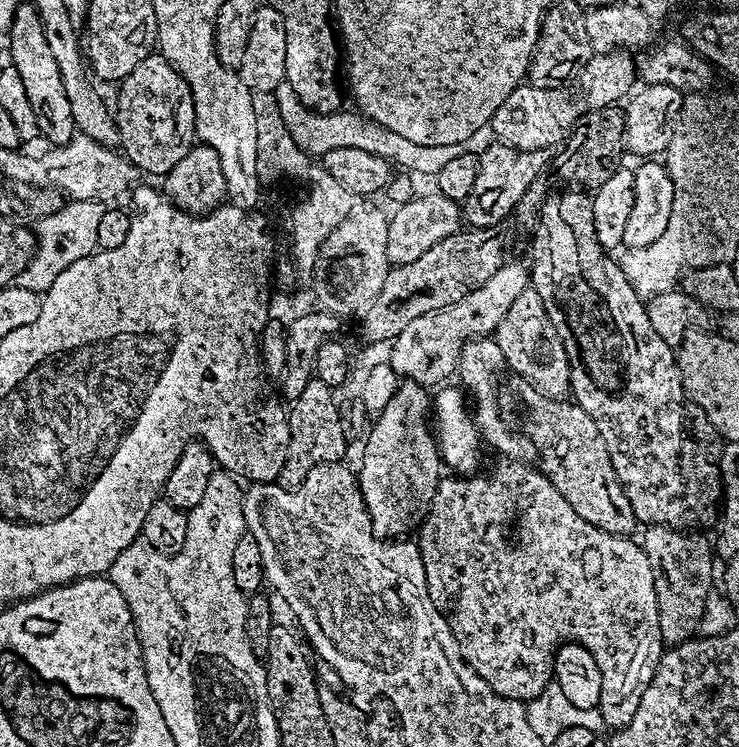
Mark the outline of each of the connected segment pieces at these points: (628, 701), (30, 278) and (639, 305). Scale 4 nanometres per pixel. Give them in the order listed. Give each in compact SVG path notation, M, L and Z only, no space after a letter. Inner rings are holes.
M507 458L499 461L485 476L481 474L448 474L441 479L436 487L436 493L431 505L419 525L418 543L420 545L420 557L422 566L426 570L426 584L428 585L428 597L434 602L434 606L446 618L455 636L455 642L459 646L460 656L479 677L500 697L507 700L517 700L526 704L542 692L547 684L553 681L555 675L555 663L557 650L565 643L580 643L594 655L598 662L598 670L602 670L602 686L604 698L599 700L598 715L605 727L615 730L625 728L634 713L638 711L638 702L642 702L642 694L646 694L646 686L654 678L656 669L660 666L660 658L666 651L666 645L660 638L658 626L658 598L654 590L654 570L650 570L650 558L646 558L643 547L635 544L635 539L626 536L615 536L606 530L598 530L586 518L578 518L574 514L574 506L558 494L558 490L548 481L547 476L539 467L531 468L524 460L510 460ZM511 520L516 520L516 542L510 546Z
M76 200L65 203L54 214L50 214L37 221L34 225L34 235L36 237L36 250L32 254L32 261L26 266L26 270L22 270L18 277L19 287L26 290L34 290L38 293L45 293L50 286L54 286L54 278L58 278L58 274L62 274L62 270L66 270L66 266L70 266L74 262L78 262L82 258L93 255L97 251L96 243L98 242L98 222L108 209L107 203L100 200Z
M584 190L564 191L568 192L556 192L553 196L546 197L544 205L538 208L538 227L534 232L536 237L532 240L530 284L531 287L535 288L538 298L542 298L542 306L546 310L552 331L558 334L558 338L562 338L562 346L566 346L566 354L572 367L570 370L570 378L572 379L571 395L574 397L575 403L580 404L582 410L586 410L586 414L590 414L590 418L594 418L594 426L598 426L598 434L602 434L602 438L606 442L606 450L610 450L610 462L622 482L626 498L630 498L630 506L634 510L637 521L644 526L661 524L663 528L677 530L703 529L703 524L710 523L709 525L711 525L717 519L718 509L722 503L722 489L720 487L722 437L717 432L716 427L708 421L704 411L685 392L684 385L680 383L678 356L673 345L662 342L662 338L658 338L654 326L650 326L645 301L634 290L634 286L630 286L630 282L623 270L620 269L619 263L615 259L611 260L608 257L611 255L598 242L598 234L594 230L592 196Z

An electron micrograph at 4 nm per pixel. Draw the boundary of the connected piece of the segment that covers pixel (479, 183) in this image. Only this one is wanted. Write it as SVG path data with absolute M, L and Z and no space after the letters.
M495 142L479 155L478 177L474 187L462 202L462 216L471 227L496 228L504 218L520 206L522 198L532 184L541 176L546 166L552 162L551 149L520 151L508 144Z

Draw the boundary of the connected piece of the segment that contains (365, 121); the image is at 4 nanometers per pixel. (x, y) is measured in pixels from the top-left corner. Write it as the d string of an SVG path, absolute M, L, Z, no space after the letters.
M287 82L277 86L275 96L279 113L282 114L282 119L290 132L290 136L306 155L313 158L320 158L327 151L341 149L342 147L359 148L369 152L369 154L374 154L374 156L380 156L393 165L398 166L400 164L404 167L401 169L415 175L435 176L451 159L458 158L459 154L463 152L463 145L461 144L418 146L416 142L411 142L410 139L396 131L386 131L384 126L358 110L351 110L352 112L344 112L345 110L313 112L311 108L307 108L296 97L294 90Z

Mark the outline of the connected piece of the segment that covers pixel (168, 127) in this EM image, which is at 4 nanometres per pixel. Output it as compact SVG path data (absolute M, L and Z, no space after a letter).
M153 54L142 59L130 74L118 84L120 93L114 104L114 119L118 148L129 162L139 168L141 173L157 178L167 176L178 162L188 153L189 145L180 144L176 135L180 128L176 125L176 111L180 103L189 99L188 84L181 78L179 72L168 59L159 54Z

